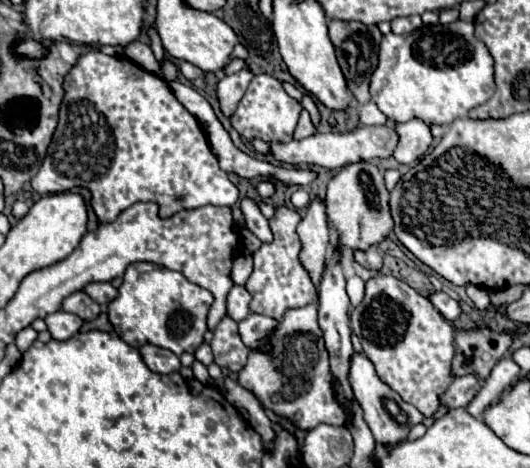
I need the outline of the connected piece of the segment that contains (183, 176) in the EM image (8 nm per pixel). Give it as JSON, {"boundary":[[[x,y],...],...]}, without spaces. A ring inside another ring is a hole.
{"boundary":[[[89,50],[89,52],[81,54],[77,58],[75,66],[67,72],[67,76],[63,80],[63,90],[65,90],[65,96],[63,96],[63,102],[61,102],[61,108],[59,108],[59,124],[57,124],[57,128],[53,132],[53,140],[49,144],[47,156],[45,156],[39,172],[33,176],[33,182],[31,182],[31,188],[37,194],[41,194],[41,196],[61,194],[61,192],[73,190],[75,186],[87,188],[91,192],[91,208],[93,208],[99,224],[113,222],[123,210],[127,210],[135,202],[157,202],[159,210],[161,210],[161,218],[169,218],[169,216],[173,216],[173,214],[177,214],[181,210],[195,210],[195,208],[201,208],[201,206],[207,206],[207,204],[233,206],[239,200],[239,192],[237,192],[235,184],[227,178],[227,172],[223,172],[219,168],[217,158],[211,152],[211,146],[207,142],[207,136],[205,136],[199,120],[193,114],[189,114],[187,108],[175,98],[175,94],[171,92],[171,88],[167,86],[167,82],[163,78],[143,70],[139,64],[135,64],[133,60],[129,60],[125,56],[107,56],[107,54],[101,54],[99,50]]]}

